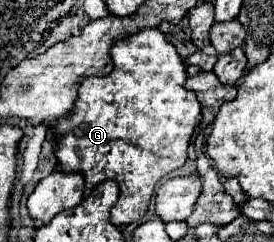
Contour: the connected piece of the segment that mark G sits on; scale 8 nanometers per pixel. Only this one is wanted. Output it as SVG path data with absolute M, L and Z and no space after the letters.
M146 28L134 36L118 40L112 46L110 56L114 70L108 76L86 78L80 84L74 114L66 120L66 130L56 130L56 156L64 172L82 172L86 180L84 196L88 196L94 186L108 178L118 182L120 198L118 204L114 204L110 210L110 218L116 226L124 226L144 216L158 180L186 162L186 150L202 114L194 92L184 88L188 78L186 64L182 62L174 44L170 44L158 28Z

